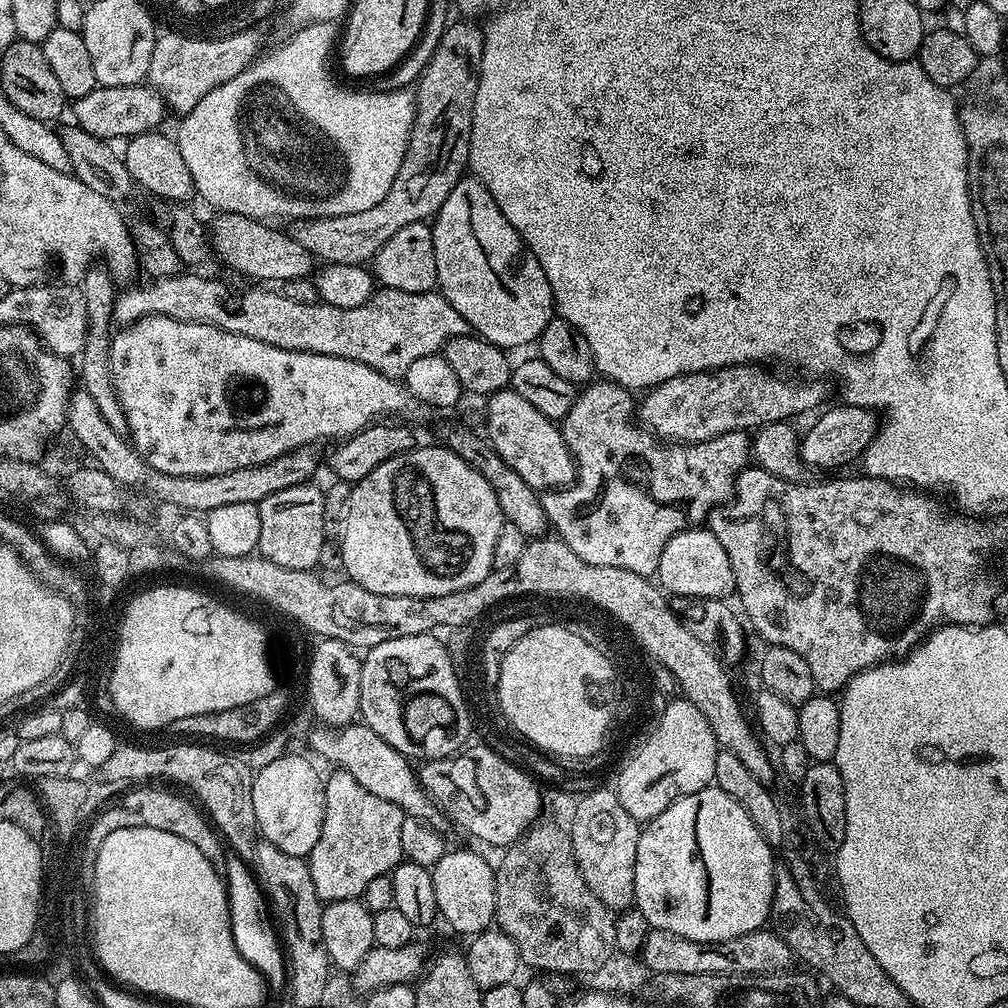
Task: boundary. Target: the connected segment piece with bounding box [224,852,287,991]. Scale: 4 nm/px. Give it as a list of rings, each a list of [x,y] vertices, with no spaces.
[[[233,852],[228,855],[226,868],[224,881],[228,890],[228,906],[235,946],[238,947],[239,953],[262,974],[269,991],[278,989],[281,991],[287,983],[286,956],[255,873],[247,861]]]

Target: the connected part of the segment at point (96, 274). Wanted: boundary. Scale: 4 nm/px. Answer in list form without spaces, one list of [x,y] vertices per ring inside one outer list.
[[[93,266],[79,281],[79,288],[82,290],[82,298],[86,298],[86,318],[88,319],[88,337],[82,346],[78,357],[78,384],[90,398],[94,398],[95,405],[98,406],[102,418],[106,418],[110,430],[118,434],[118,438],[128,440],[132,435],[132,428],[128,425],[126,414],[122,410],[122,402],[116,393],[114,378],[112,377],[112,367],[110,366],[110,346],[114,335],[114,317],[112,306],[116,303],[118,295],[117,281],[111,272],[104,266]]]

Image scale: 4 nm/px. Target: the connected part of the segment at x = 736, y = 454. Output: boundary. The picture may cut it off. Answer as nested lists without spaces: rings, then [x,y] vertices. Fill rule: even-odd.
[[[603,378],[589,383],[577,395],[562,421],[564,441],[576,463],[576,479],[566,488],[545,491],[542,499],[549,525],[554,532],[556,528],[555,535],[582,562],[590,562],[590,566],[614,566],[652,578],[662,550],[674,534],[703,525],[710,512],[731,500],[737,476],[749,467],[752,446],[748,432],[722,434],[697,444],[665,442],[638,426],[632,396],[621,384]]]

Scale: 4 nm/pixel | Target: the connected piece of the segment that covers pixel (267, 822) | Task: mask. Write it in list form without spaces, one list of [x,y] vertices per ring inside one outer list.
[[[285,754],[253,775],[252,797],[254,798],[254,818],[259,835],[269,840],[274,846],[278,846],[278,850],[286,854],[307,858],[318,842],[318,834],[322,834],[324,821],[324,780],[316,773],[315,766],[300,756]]]

